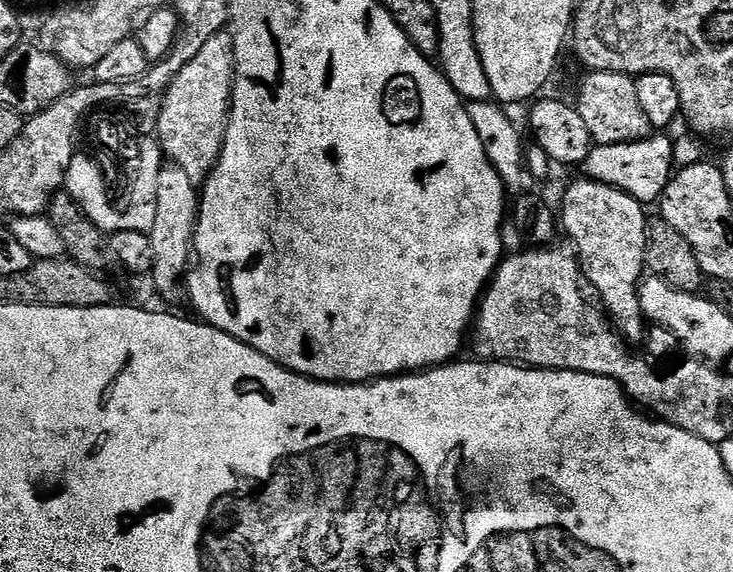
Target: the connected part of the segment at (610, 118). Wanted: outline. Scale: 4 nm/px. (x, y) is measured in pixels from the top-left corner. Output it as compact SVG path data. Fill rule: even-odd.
M589 71L580 84L580 97L574 100L574 107L582 114L586 128L590 130L596 144L621 144L630 140L644 140L653 135L654 129L646 110L638 102L638 90L633 77L624 72Z

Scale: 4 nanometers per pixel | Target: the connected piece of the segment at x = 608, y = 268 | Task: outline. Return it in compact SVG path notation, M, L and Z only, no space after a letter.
M576 180L564 192L562 228L572 235L583 279L596 287L599 303L629 342L643 341L646 336L646 317L640 305L640 282L648 264L649 217L644 212L645 205L630 194L598 180Z

